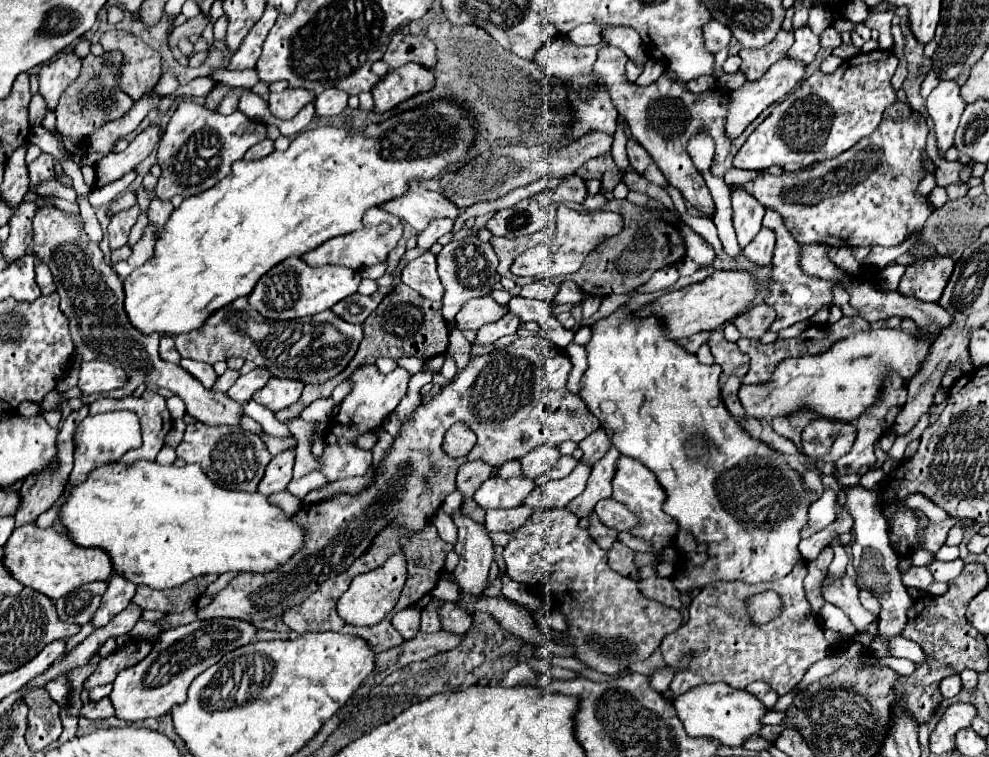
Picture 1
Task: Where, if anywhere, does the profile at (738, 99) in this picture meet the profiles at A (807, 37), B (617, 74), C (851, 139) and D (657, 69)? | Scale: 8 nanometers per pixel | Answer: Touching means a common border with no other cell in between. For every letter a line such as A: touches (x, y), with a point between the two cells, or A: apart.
A: touches (796, 59)
B: touches (725, 118)
C: touches (790, 92)
D: apart

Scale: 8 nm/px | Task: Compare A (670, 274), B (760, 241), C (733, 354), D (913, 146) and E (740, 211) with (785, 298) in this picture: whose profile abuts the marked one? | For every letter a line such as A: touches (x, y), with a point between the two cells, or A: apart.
A: apart
B: touches (775, 240)
C: apart
D: touches (784, 223)
E: touches (762, 217)

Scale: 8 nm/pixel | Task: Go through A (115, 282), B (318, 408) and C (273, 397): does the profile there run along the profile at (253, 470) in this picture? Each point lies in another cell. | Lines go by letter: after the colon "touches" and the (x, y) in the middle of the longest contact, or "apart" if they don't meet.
A: touches (216, 424)
B: apart
C: apart

